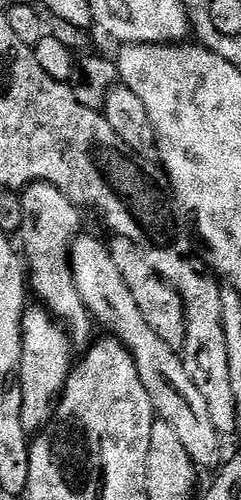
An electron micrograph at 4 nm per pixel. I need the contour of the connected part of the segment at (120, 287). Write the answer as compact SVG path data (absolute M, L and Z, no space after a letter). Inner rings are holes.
M81 232L72 241L70 261L78 296L82 296L89 314L99 325L101 322L108 329L105 331L114 335L134 356L134 364L142 376L142 386L146 392L150 392L157 419L174 428L186 452L190 452L190 460L197 467L219 467L222 462L222 435L210 420L210 408L206 408L202 392L194 388L194 380L190 380L190 372L186 372L183 357L174 348L170 348L166 340L161 340L154 333L154 328L150 328L150 324L146 324L134 295L130 293L130 288L126 288L126 280L122 280L122 272L118 272L118 267L114 265L111 245L92 234Z

